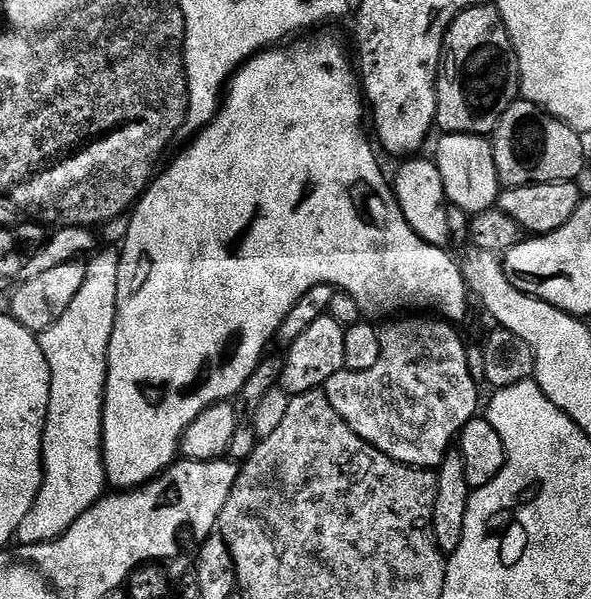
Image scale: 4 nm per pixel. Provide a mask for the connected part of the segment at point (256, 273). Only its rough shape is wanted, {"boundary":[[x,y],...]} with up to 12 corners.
{"boundary":[[333,37],[270,47],[120,250],[140,489],[311,287],[461,323]]}

